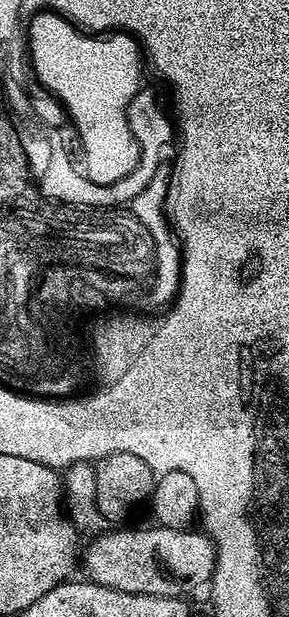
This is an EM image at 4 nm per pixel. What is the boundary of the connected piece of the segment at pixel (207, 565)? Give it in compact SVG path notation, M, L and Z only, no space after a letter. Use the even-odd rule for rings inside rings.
M151 524L148 530L119 530L123 528L115 528L110 532L104 532L98 536L92 537L91 542L86 543L85 549L81 554L81 566L87 569L86 577L90 581L95 582L98 586L104 586L110 590L120 590L121 592L129 592L130 594L144 594L145 596L157 596L158 598L183 598L187 596L190 590L195 590L198 586L206 587L211 581L211 574L215 570L215 546L211 543L210 538L207 537L206 533L200 532L195 528L188 528L186 530L174 530L173 528L165 528L158 524Z

